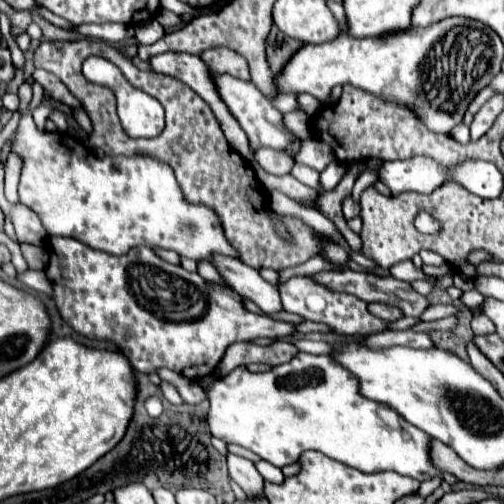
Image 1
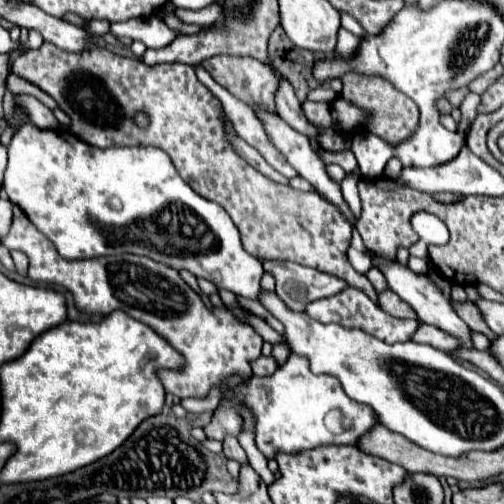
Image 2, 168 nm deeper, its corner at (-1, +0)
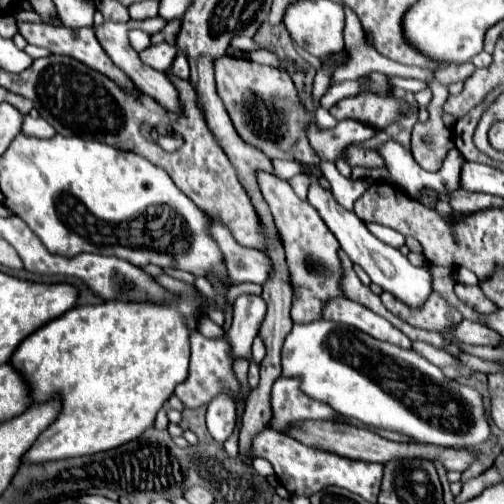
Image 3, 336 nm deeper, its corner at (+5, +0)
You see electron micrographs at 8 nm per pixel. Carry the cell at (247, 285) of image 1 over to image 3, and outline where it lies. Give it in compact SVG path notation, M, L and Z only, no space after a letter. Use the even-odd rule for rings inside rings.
M334 321L296 323L288 333L282 349L282 375L302 377L300 389L318 401L326 401L338 413L358 419L360 423L384 431L396 431L416 443L434 443L444 447L470 447L490 439L490 417L482 393L470 385L448 379L440 367L424 359L414 349L400 349L384 343L348 325Z

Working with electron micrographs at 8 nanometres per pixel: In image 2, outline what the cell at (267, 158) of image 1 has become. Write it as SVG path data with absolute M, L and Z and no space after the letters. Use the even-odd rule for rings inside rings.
M201 65L195 67L195 72L198 80L208 87L213 95L222 101L222 105L226 107L226 113L228 113L226 117L232 121L234 131L238 133L238 137L242 137L248 145L252 145L254 149L258 149L260 155L262 155L278 173L282 173L282 175L288 177L288 179L296 177L298 173L296 173L294 167L286 161L286 157L272 145L272 141L268 139L268 135L266 135L262 123L258 121L258 117L254 115L254 111L252 111L250 107L246 107L242 101L234 99L234 95L230 95L224 87L220 87Z

